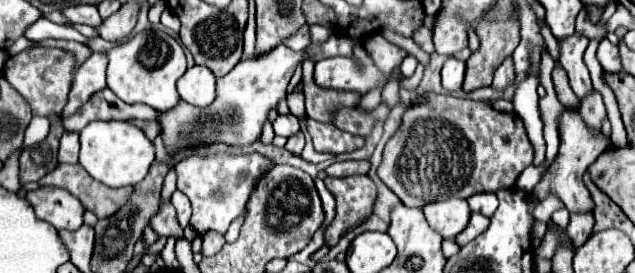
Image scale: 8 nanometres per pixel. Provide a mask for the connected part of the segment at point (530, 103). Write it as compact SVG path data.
M534 49L532 53L532 69L526 75L526 79L518 85L516 95L514 95L514 111L516 115L524 121L526 133L530 137L530 143L534 145L534 165L540 165L544 161L544 153L546 153L546 141L542 137L542 119L540 119L540 111L538 111L538 79L534 77L534 67L540 61L540 53L538 49Z

